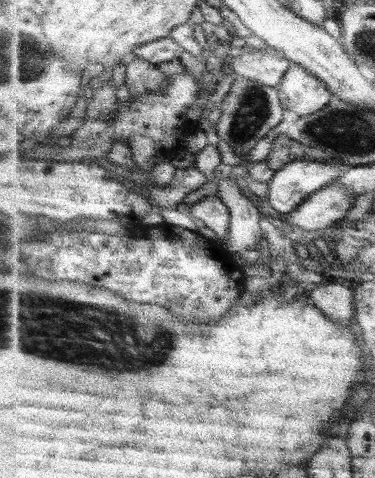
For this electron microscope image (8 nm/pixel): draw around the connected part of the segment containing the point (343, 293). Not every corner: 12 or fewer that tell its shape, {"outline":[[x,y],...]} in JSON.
{"outline":[[339,283],[318,284],[310,299],[332,322],[350,325],[355,294]]}

